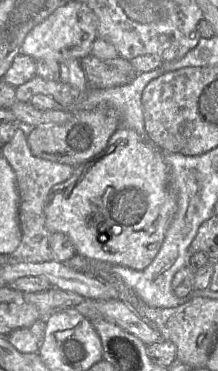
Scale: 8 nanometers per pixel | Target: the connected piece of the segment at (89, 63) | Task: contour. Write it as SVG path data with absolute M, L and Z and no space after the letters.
M92 54L80 60L90 89L109 89L131 83L138 75L130 61L121 56L101 60Z

